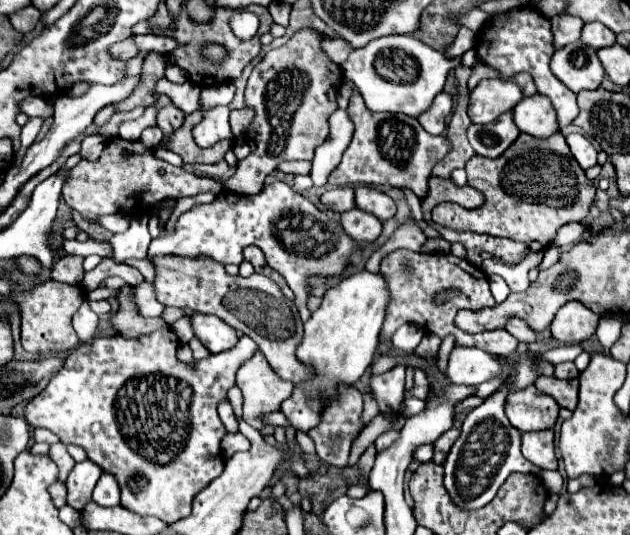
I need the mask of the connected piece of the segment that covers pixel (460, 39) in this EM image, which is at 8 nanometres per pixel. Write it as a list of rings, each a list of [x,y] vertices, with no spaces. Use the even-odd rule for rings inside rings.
[[[460,28],[460,32],[454,38],[454,42],[444,48],[444,56],[446,58],[458,58],[466,50],[470,50],[472,46],[474,46],[474,32],[468,30],[468,28]]]

